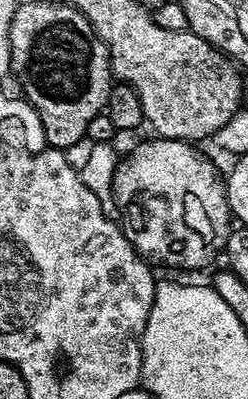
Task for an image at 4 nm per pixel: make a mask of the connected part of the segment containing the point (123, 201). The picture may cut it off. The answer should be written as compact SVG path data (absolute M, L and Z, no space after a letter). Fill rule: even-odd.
M164 138L144 141L117 161L113 189L121 231L147 262L162 264L165 268L205 268L217 255L220 257L224 253L225 243L229 240L231 213L225 185L226 181L212 162L190 141Z

